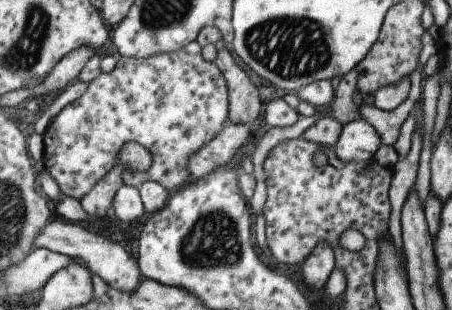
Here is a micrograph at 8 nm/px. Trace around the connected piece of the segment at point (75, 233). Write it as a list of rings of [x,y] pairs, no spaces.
[[[55,220],[47,224],[47,228],[43,230],[43,234],[35,240],[35,250],[39,248],[47,248],[47,250],[65,253],[73,256],[87,264],[95,275],[101,275],[103,280],[107,280],[113,288],[123,290],[128,293],[136,291],[146,279],[143,274],[140,259],[137,260],[129,248],[123,242],[117,242],[109,236],[105,236],[100,232],[95,232],[91,228],[83,228],[81,224],[73,224],[72,222],[63,222],[63,220]]]

